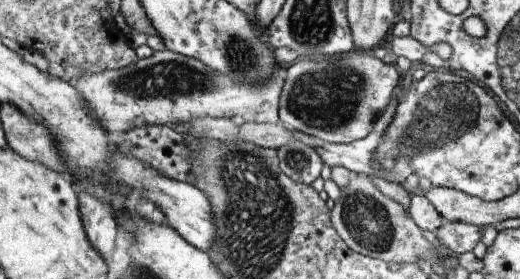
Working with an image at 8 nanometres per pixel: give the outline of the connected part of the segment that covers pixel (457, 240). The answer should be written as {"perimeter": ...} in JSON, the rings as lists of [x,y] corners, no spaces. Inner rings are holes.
{"perimeter":[[[446,220],[443,226],[433,232],[440,244],[445,245],[456,254],[471,252],[481,240],[481,227],[461,221]]]}

